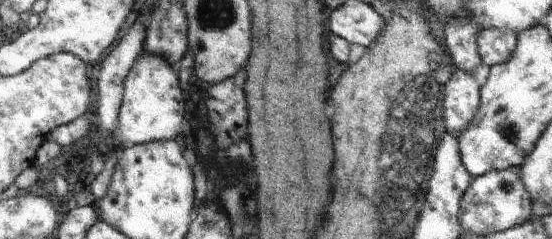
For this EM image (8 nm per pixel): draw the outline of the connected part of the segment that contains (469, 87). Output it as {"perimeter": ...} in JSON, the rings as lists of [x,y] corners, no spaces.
{"perimeter":[[[459,69],[444,85],[443,122],[450,134],[458,136],[470,126],[480,105],[480,90],[474,74],[466,74]]]}

